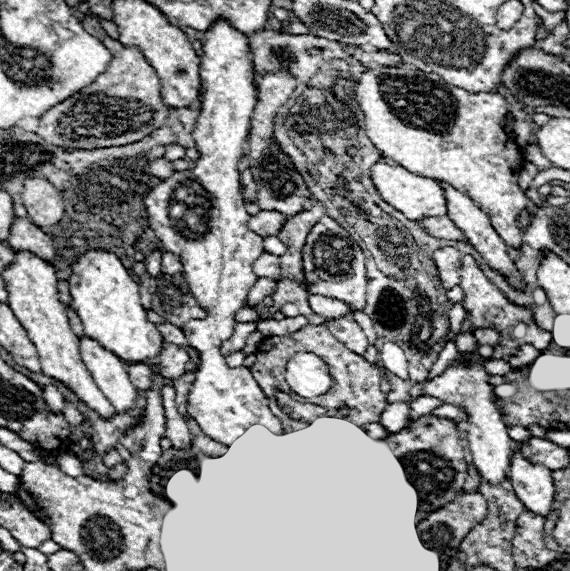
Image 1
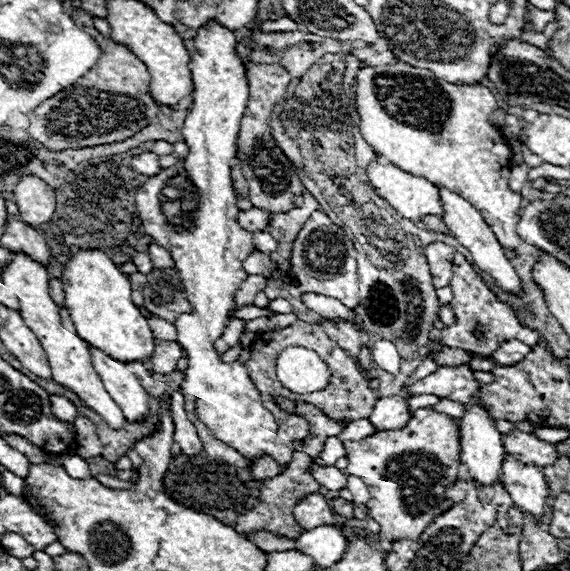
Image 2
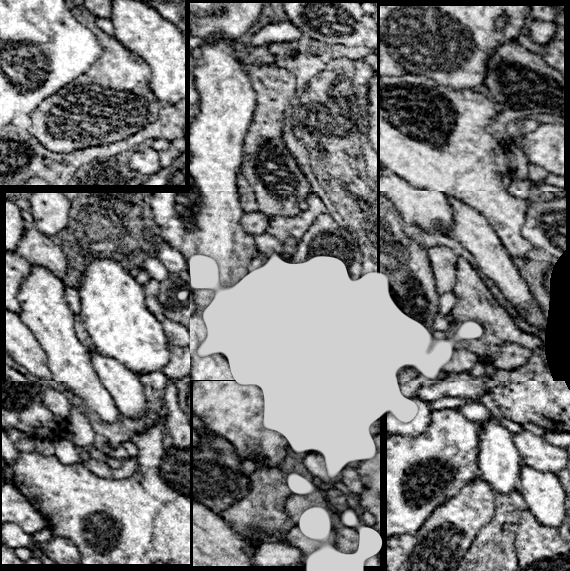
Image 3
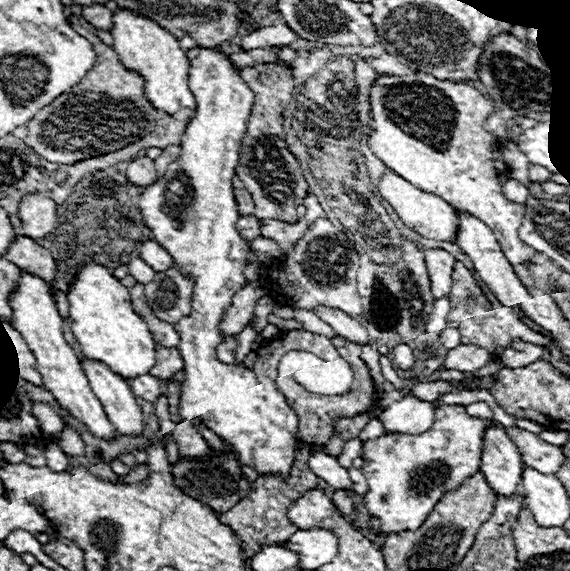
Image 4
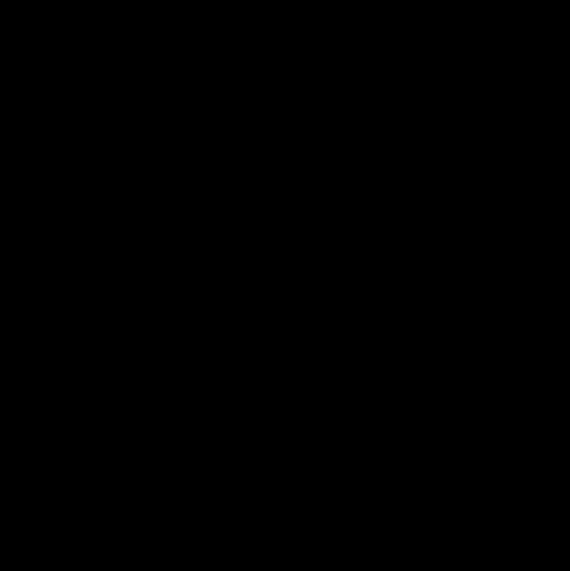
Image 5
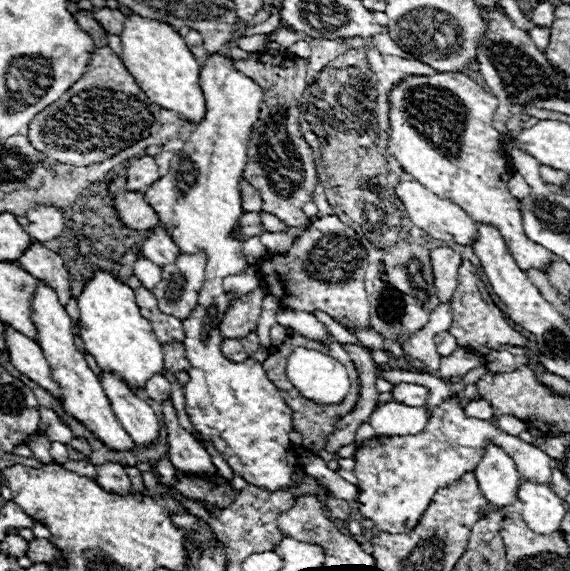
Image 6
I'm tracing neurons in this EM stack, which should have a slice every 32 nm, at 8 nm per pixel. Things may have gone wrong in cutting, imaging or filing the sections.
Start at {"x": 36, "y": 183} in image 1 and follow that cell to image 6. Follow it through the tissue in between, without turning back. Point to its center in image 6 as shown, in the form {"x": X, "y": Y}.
{"x": 46, "y": 224}

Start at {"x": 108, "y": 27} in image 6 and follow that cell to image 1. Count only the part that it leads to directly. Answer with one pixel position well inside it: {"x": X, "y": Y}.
{"x": 101, "y": 6}

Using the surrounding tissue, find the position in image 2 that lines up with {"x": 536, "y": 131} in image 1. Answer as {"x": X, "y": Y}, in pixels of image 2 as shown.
{"x": 527, "y": 127}

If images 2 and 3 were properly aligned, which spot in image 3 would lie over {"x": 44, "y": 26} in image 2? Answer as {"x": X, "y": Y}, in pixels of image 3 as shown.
{"x": 47, "y": 24}

